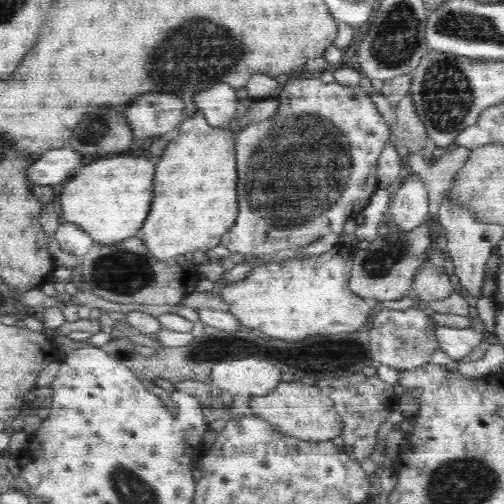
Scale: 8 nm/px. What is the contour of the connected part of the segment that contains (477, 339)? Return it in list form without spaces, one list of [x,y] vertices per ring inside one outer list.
[[[436,324],[434,329],[435,340],[453,360],[465,360],[468,354],[482,342],[489,341],[489,331],[478,331],[474,328],[451,328]]]

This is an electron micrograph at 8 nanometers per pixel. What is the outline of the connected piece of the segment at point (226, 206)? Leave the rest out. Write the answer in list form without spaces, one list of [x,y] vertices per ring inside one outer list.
[[[202,111],[184,118],[178,135],[167,145],[156,163],[154,196],[148,216],[137,232],[156,260],[216,249],[224,233],[232,228],[238,212],[236,194],[235,140],[227,127],[210,126]]]

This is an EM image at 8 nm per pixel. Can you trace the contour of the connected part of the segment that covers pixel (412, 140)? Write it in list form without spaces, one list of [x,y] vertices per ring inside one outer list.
[[[411,94],[406,95],[396,109],[396,136],[404,153],[420,154],[426,148],[428,133],[420,121]]]

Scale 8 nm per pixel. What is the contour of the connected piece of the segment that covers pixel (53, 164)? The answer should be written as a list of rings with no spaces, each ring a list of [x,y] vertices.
[[[58,148],[48,150],[38,162],[34,162],[28,168],[28,178],[34,184],[52,186],[52,184],[64,184],[82,164],[82,153],[70,150],[70,148]]]

